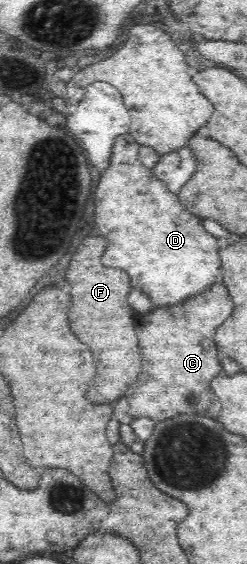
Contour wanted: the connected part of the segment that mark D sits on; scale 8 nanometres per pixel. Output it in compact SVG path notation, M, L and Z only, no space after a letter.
M130 132L119 135L114 142L110 167L104 170L100 178L94 203L96 203L96 231L100 237L108 241L106 253L103 253L101 262L106 267L124 269L130 279L132 287L148 294L155 307L179 304L188 298L201 294L213 283L220 281L220 257L218 257L218 243L216 239L204 231L202 219L192 215L180 203L179 197L160 181L153 170L144 166L138 160L140 144Z

